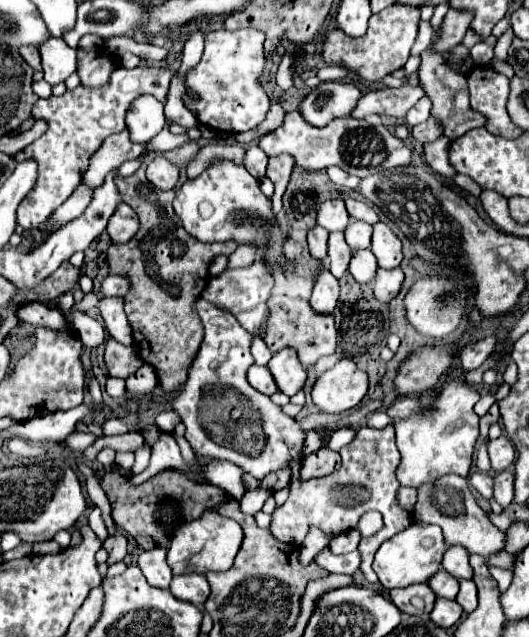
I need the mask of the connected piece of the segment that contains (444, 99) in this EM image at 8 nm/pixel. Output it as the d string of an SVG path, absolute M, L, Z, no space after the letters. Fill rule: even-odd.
M434 30L434 38L432 38L432 44L422 52L422 64L418 68L418 78L420 78L420 84L424 88L424 92L430 96L432 100L432 110L430 114L442 124L444 128L444 136L448 136L450 140L454 138L460 138L462 134L466 134L468 130L472 128L478 128L478 126L486 126L486 116L484 114L478 114L472 106L470 106L470 100L466 98L466 78L462 74L456 74L448 68L446 60L444 60L444 54L438 52L434 48L434 42L438 40L438 34Z

